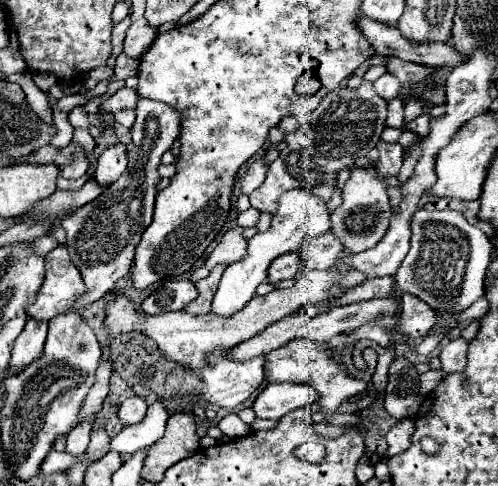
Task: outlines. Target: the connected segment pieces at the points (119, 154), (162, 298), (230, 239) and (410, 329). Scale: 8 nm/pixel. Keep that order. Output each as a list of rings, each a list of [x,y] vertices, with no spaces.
[[[114,144],[100,154],[94,180],[100,182],[100,188],[106,190],[116,182],[116,178],[124,174],[124,168],[126,168],[126,146]]]
[[[168,280],[142,302],[142,312],[156,316],[162,312],[182,310],[196,296],[196,286],[190,280]]]
[[[228,230],[222,238],[222,242],[214,248],[214,252],[208,256],[208,260],[204,262],[204,266],[200,266],[194,274],[192,274],[192,282],[196,284],[198,280],[202,280],[204,276],[208,276],[208,272],[216,266],[216,264],[232,264],[236,260],[242,260],[248,254],[248,240],[242,236],[242,230]]]
[[[404,294],[402,296],[402,318],[400,318],[400,332],[406,336],[426,336],[428,330],[434,326],[436,312],[418,296]]]

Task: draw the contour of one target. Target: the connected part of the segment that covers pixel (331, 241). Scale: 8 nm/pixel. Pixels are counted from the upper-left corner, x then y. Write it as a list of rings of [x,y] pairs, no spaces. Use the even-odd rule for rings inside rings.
[[[328,230],[324,236],[318,236],[318,238],[302,244],[302,248],[300,248],[302,268],[316,268],[316,270],[330,268],[336,262],[338,254],[342,254],[342,252],[344,252],[344,246]]]

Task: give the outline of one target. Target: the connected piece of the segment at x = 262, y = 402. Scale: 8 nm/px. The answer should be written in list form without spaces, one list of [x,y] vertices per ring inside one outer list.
[[[268,384],[252,404],[256,418],[280,420],[288,412],[316,402],[318,392],[308,384]]]

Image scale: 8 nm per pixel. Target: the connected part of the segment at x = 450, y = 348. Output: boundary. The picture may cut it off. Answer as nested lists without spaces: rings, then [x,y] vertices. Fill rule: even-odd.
[[[462,338],[458,340],[450,340],[442,350],[440,350],[440,362],[442,362],[442,370],[446,374],[450,372],[462,372],[466,368],[466,350],[468,350],[468,342],[464,342]]]

